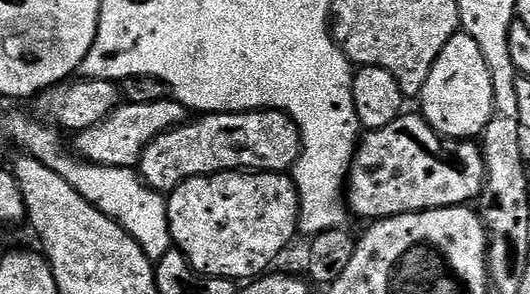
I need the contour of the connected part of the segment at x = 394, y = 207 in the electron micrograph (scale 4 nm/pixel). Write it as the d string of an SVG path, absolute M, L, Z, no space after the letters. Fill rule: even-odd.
M402 113L387 128L370 130L358 145L347 179L347 206L361 218L380 220L400 214L418 214L424 210L438 210L448 206L473 204L485 187L485 155L473 140L449 141L435 133L420 113Z

